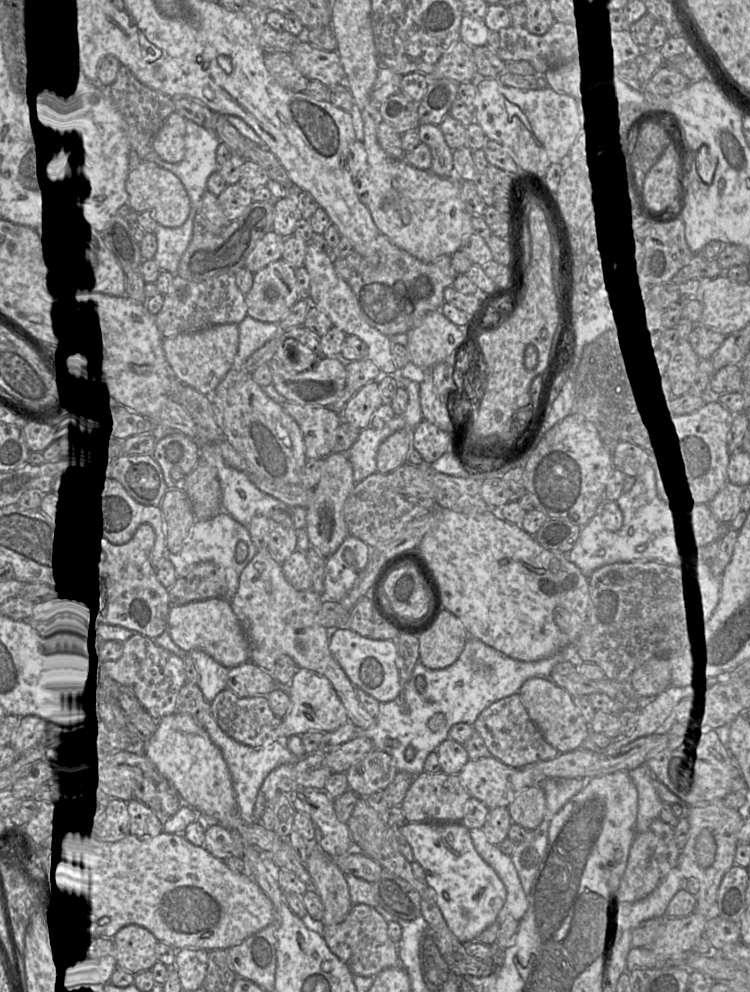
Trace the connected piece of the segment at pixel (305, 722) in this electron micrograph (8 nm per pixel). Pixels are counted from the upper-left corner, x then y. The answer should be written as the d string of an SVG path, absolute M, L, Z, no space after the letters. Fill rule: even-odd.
M300 668L293 676L288 694L291 707L282 718L283 740L306 732L332 732L348 722L346 710L330 681L323 675Z

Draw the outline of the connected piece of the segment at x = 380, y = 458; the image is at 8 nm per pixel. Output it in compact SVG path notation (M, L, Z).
M409 428L398 430L386 438L377 451L377 473L390 473L406 464L412 444L413 430Z

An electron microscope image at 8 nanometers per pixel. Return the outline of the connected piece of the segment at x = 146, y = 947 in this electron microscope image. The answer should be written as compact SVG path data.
M126 925L113 936L113 940L120 968L137 974L151 970L159 962L155 952L159 941L144 927Z

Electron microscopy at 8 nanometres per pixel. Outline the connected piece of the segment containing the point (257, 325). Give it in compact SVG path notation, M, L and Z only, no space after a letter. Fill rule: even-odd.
M246 316L239 324L239 345L235 357L235 367L242 367L244 362L265 343L279 339L283 329L278 323L261 322Z

